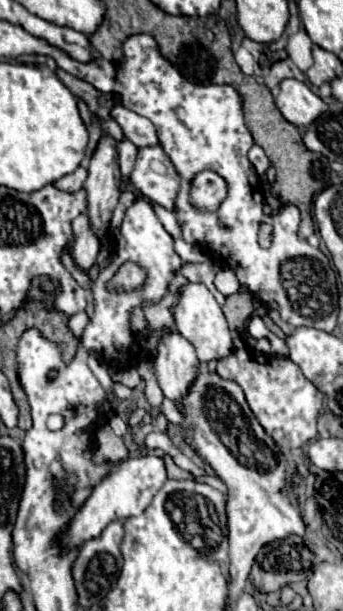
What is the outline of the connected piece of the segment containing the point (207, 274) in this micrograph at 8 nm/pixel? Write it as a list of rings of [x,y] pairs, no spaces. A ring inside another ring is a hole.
[[[210,258],[210,260],[206,260],[206,262],[202,262],[202,264],[186,264],[186,266],[180,270],[180,274],[186,276],[190,282],[200,282],[200,284],[204,284],[204,286],[214,294],[214,298],[218,300],[218,304],[224,306],[224,296],[222,296],[222,294],[216,290],[216,286],[214,286],[214,274],[216,274],[218,270],[220,270],[220,264]]]

